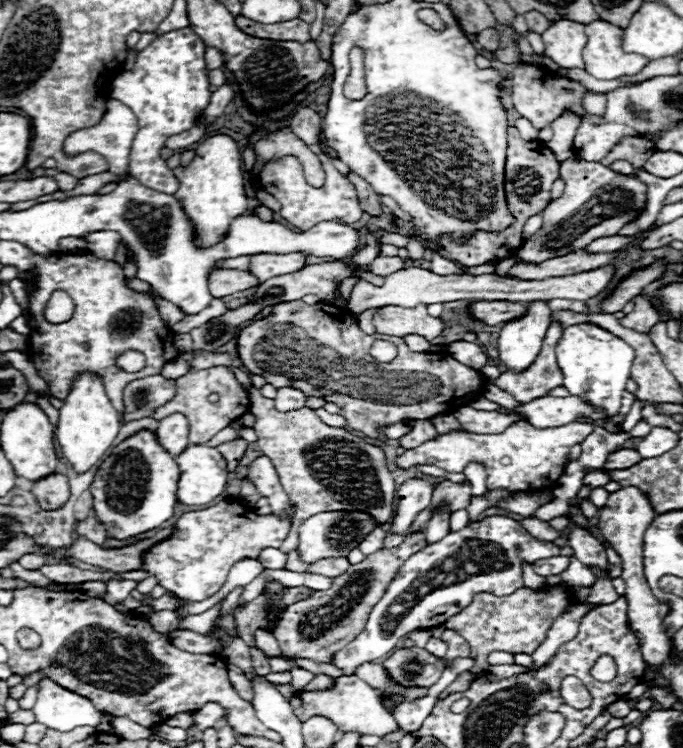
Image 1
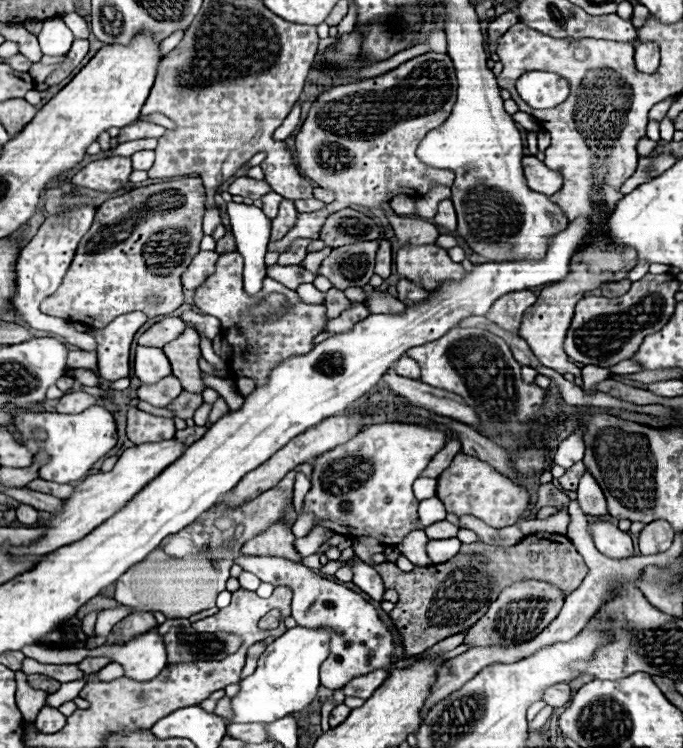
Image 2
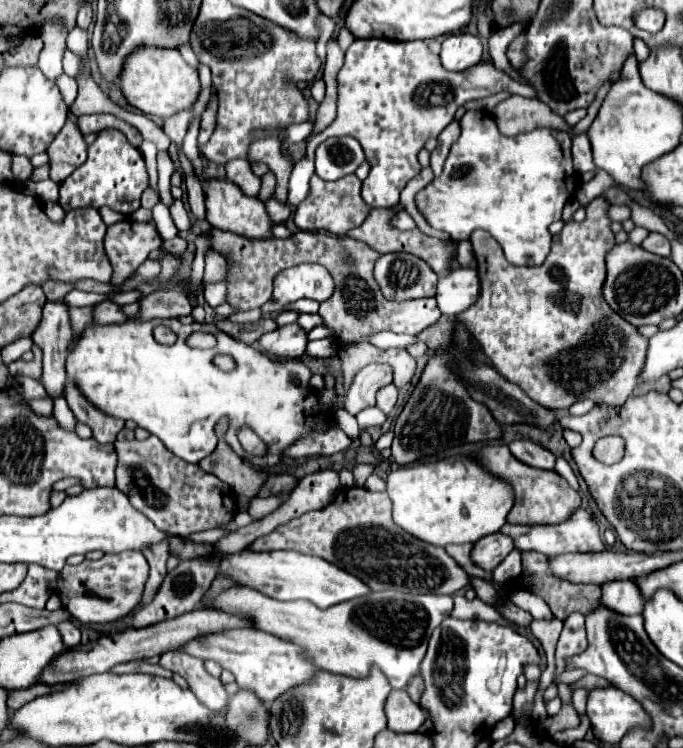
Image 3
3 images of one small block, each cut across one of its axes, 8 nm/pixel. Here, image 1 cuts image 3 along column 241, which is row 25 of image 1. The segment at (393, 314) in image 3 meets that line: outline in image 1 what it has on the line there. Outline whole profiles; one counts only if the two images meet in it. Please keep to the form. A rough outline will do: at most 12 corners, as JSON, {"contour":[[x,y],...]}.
{"contour":[[236,16],[244,34],[262,40],[308,42],[310,24],[302,20],[264,26]]}

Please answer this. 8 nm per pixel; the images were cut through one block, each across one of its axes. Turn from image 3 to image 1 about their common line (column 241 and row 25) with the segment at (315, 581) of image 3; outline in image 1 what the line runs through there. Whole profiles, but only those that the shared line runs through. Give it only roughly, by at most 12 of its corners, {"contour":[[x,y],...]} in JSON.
{"contour":[[554,22],[544,56],[560,68],[582,68],[584,26]]}

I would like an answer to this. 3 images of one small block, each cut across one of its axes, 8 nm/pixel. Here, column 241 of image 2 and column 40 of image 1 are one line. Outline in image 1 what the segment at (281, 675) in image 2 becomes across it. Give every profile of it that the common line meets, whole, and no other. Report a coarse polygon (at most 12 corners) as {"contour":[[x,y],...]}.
{"contour":[[38,682],[36,722],[70,732],[98,726],[102,714],[84,696]]}

